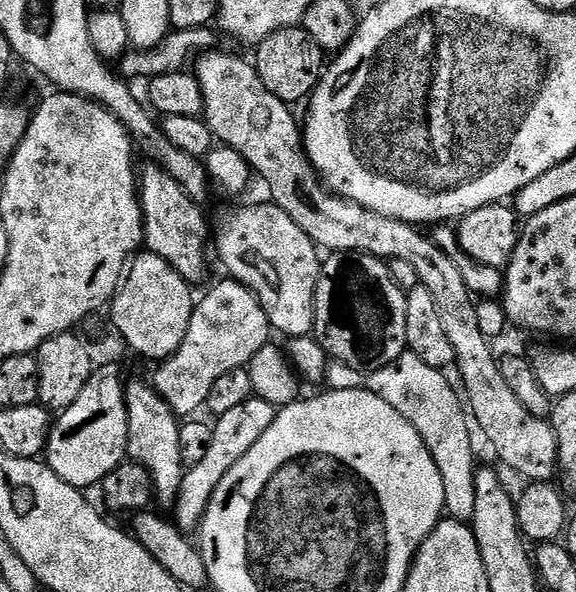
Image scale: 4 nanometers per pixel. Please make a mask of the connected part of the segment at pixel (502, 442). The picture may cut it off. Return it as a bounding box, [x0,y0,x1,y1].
[195,49,557,481]

